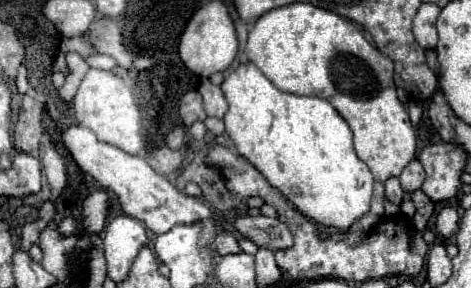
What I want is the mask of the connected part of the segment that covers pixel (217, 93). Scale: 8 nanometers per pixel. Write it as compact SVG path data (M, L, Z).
M204 80L200 84L200 94L204 98L204 110L208 116L216 116L216 118L222 118L228 110L228 102L224 98L224 92L220 86L212 84L210 80Z

